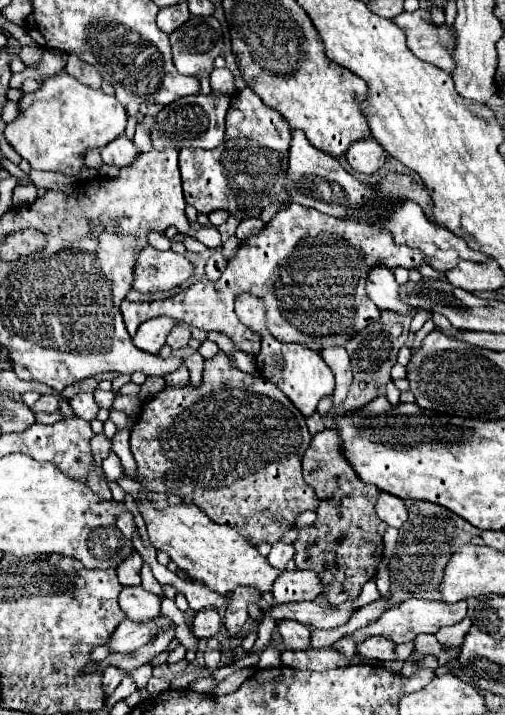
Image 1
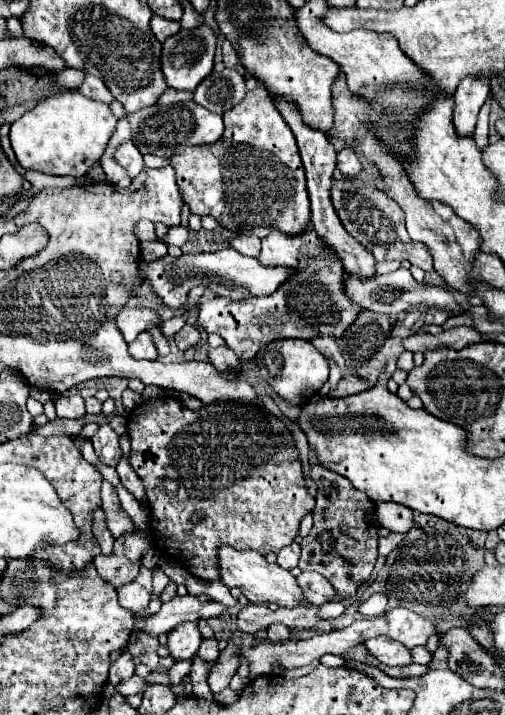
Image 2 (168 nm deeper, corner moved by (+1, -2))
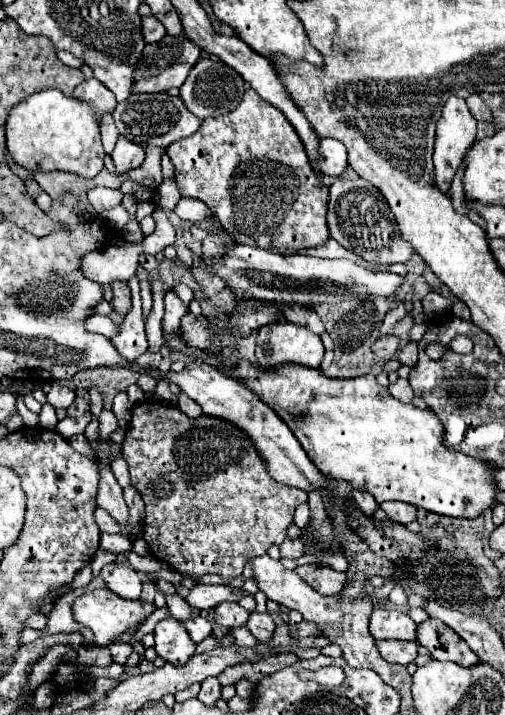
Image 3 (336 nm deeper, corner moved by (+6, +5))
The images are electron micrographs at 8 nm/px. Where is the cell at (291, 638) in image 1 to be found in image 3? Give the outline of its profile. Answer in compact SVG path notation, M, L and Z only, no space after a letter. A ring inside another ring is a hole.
M253 611L247 623L247 629L261 641L261 643L269 643L269 639L273 637L275 631L275 621L271 619L269 613L257 613Z

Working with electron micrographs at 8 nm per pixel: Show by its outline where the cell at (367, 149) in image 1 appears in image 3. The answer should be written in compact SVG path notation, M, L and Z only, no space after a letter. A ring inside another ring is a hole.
M321 139L319 153L321 153L319 169L325 175L339 177L347 169L347 165L349 165L347 163L347 149L337 139Z

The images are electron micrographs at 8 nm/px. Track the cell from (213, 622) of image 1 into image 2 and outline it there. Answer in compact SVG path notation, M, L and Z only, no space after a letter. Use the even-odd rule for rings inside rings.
M184 622L168 634L168 650L174 660L190 660L196 656L202 642L202 634L194 622Z

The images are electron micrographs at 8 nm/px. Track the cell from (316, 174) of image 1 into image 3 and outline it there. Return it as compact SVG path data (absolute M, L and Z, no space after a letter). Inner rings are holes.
M337 177L337 181L329 187L329 211L327 225L331 237L363 259L373 263L407 263L415 255L413 245L401 239L397 221L393 219L381 191L377 191L377 187L373 187L369 181L361 177L351 181Z

